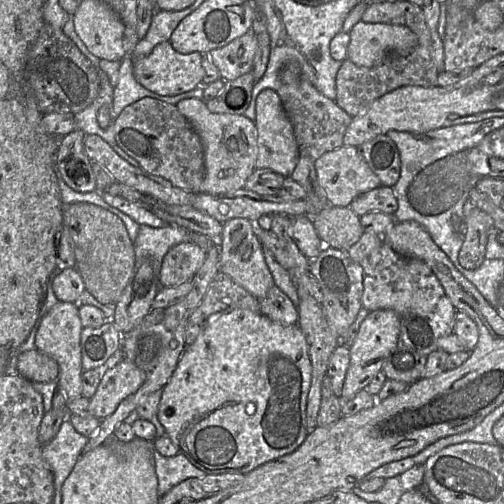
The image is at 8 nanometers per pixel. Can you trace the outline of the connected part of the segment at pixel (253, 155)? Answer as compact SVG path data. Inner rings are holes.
M197 98L183 99L176 107L191 123L203 144L205 175L201 193L220 195L244 188L256 169L258 133L255 123L244 115L212 113L206 101Z

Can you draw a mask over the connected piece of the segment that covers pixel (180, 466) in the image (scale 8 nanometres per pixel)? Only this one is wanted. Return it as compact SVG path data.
M155 449L154 464L158 477L158 498L187 478L203 478L207 475L180 452L175 456L166 457Z

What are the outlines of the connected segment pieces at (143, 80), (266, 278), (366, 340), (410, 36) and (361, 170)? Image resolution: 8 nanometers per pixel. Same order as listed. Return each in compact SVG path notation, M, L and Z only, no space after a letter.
M163 41L157 44L149 55L138 59L134 56L131 58L135 79L146 89L159 95L174 96L202 85L205 71L200 52L181 54L172 47L169 41Z
M233 218L226 221L223 223L221 238L215 245L221 251L220 272L229 276L255 298L264 298L275 282L265 262L263 245L253 233L251 222L246 218Z
M390 309L370 311L361 323L358 334L349 347L350 363L342 389L342 399L350 399L364 390L372 378L382 369L387 358L400 343L400 320L397 313Z
M357 22L349 31L347 59L360 67L372 67L389 55L409 55L418 43L417 36L404 25Z
M343 145L324 153L315 161L315 170L318 184L333 206L348 207L362 193L382 186L379 177L371 170L357 146Z

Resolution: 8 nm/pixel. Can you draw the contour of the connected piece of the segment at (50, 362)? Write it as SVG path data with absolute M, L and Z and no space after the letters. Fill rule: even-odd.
M37 348L20 351L16 357L17 372L30 382L50 382L57 380L58 363Z

